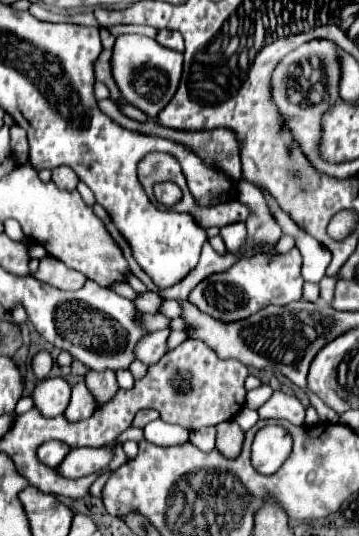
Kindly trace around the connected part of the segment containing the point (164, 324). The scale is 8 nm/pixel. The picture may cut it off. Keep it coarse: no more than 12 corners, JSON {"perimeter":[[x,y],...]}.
{"perimeter":[[143,314],[145,326],[155,330],[169,328],[163,314]]}

